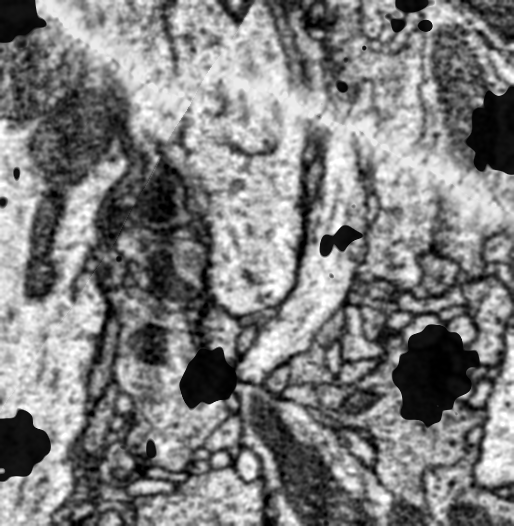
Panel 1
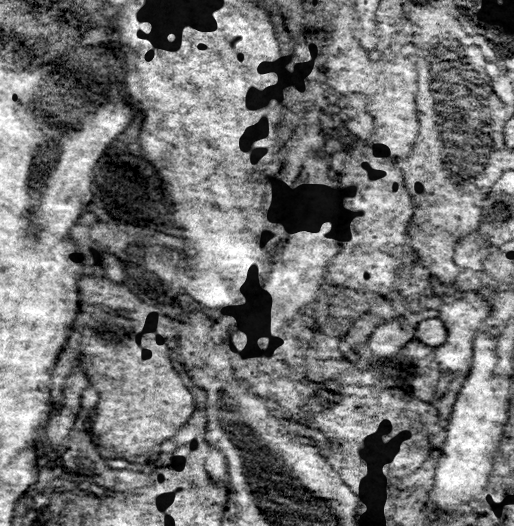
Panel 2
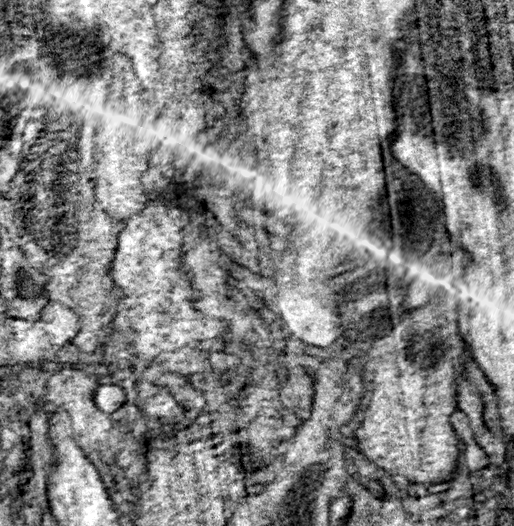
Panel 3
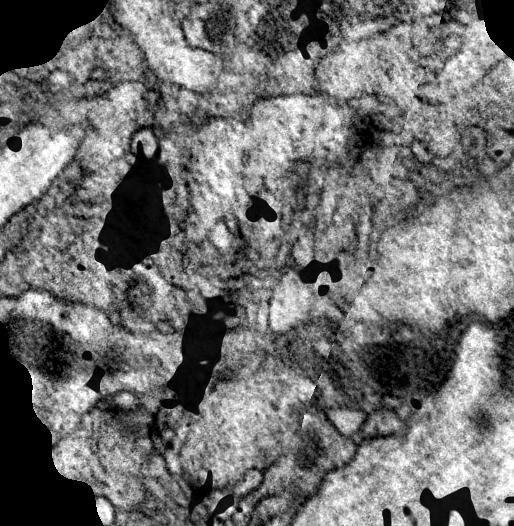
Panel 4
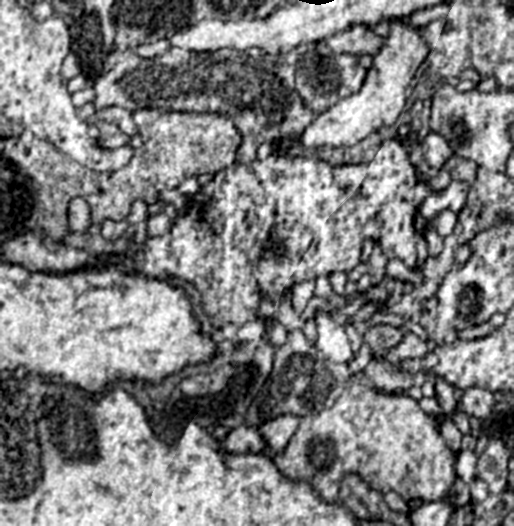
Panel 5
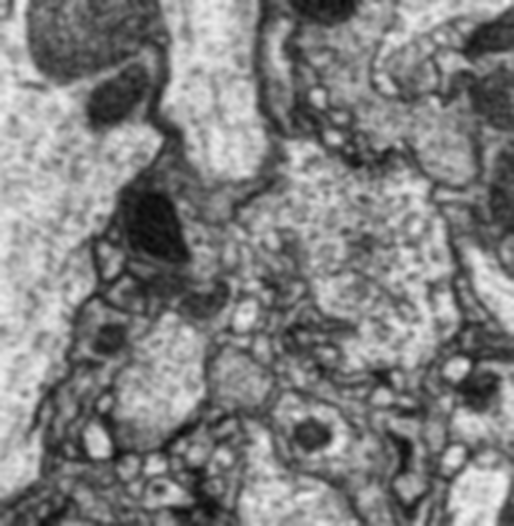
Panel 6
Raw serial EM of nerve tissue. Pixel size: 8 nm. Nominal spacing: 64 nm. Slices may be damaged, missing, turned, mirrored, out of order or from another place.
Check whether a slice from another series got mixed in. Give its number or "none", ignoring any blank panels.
none

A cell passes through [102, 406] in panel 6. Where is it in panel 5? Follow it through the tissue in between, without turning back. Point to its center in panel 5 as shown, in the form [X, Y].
[395, 501]

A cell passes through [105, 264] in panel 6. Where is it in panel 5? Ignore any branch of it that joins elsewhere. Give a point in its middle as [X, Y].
[244, 439]

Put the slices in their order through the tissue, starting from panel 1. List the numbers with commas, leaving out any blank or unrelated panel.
1, 2, 3, 4, 5, 6

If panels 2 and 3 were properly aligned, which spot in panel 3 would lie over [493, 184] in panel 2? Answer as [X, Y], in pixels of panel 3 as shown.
[29, 261]

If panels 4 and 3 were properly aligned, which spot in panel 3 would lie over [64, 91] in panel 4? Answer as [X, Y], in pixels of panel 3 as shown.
[30, 452]

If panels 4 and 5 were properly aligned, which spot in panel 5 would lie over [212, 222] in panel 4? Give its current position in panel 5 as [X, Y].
[386, 240]

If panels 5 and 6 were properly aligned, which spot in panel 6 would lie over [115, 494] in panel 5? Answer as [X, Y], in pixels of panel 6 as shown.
[61, 157]

